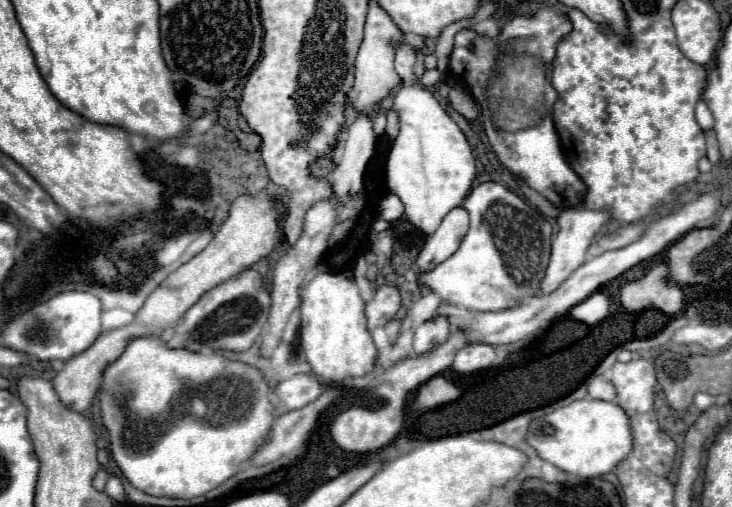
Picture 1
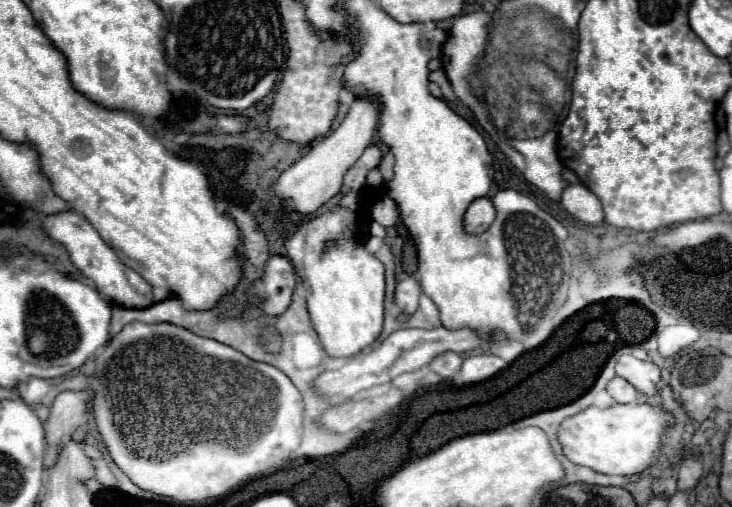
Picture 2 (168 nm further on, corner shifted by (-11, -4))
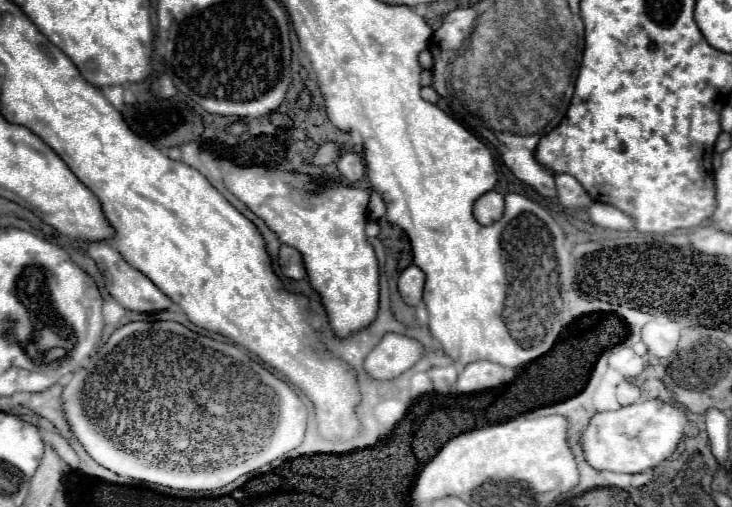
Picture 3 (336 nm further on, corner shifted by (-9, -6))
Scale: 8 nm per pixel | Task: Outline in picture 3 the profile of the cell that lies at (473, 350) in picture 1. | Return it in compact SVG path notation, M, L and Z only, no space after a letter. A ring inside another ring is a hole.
M471 362L467 364L457 380L457 392L469 394L469 392L479 392L487 388L495 388L499 384L511 382L513 380L513 370L493 364L493 362Z

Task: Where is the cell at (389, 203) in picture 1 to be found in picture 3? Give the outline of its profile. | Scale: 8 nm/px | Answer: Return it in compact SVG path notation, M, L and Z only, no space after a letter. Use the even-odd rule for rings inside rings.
M373 192L373 196L371 196L371 200L369 200L369 218L371 220L379 220L379 218L383 218L385 216L385 202L383 202L383 198L377 194L377 192Z

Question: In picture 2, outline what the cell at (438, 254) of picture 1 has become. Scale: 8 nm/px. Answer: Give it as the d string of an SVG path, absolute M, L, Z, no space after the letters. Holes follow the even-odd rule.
M477 198L465 212L465 230L471 234L481 234L495 220L495 206L489 198Z

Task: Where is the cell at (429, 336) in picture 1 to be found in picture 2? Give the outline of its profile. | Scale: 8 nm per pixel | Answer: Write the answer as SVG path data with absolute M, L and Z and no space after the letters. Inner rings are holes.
M447 352L447 354L441 354L439 358L435 358L435 360L429 364L429 368L431 368L435 374L439 374L441 378L451 378L455 372L459 372L461 362L463 362L463 358L461 358L459 354Z

